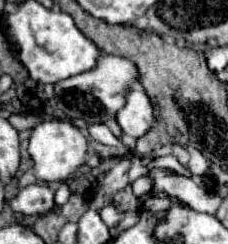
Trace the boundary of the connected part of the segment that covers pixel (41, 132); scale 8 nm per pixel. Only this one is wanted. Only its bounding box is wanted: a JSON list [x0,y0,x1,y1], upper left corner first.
[29,122,87,182]

